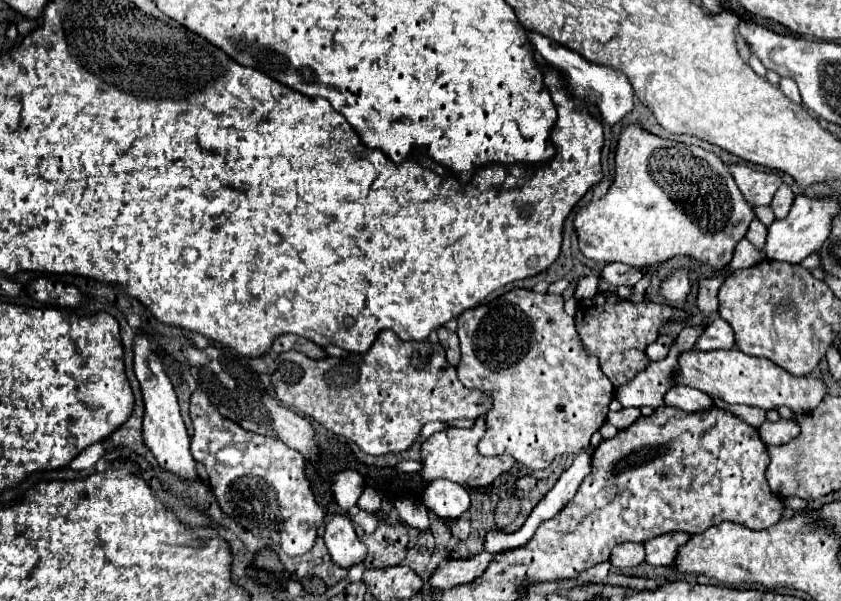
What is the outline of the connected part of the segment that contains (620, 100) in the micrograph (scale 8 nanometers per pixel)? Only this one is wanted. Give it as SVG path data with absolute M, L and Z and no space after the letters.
M528 32L528 40L532 44L532 48L544 58L546 64L562 70L562 74L566 76L566 82L568 82L568 90L578 96L578 98L584 98L584 100L590 100L594 104L598 104L600 108L600 114L602 118L606 120L606 124L614 126L618 124L626 114L632 112L634 108L634 92L632 92L632 86L628 82L628 78L618 72L618 70L612 70L608 66L598 66L598 64L592 64L588 60L584 60L580 54L564 48L562 44L546 38L546 36L540 36L536 32Z

